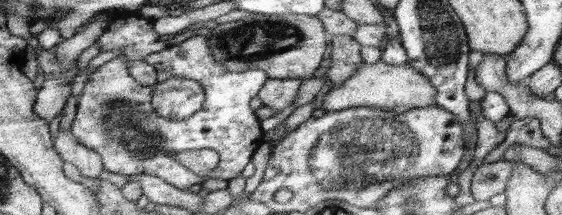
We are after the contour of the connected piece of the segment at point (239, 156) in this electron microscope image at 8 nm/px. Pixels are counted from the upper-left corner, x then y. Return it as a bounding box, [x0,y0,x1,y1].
[70,35,269,190]

